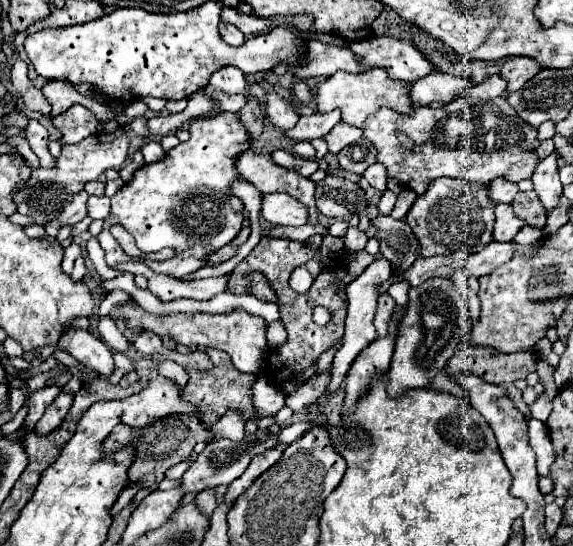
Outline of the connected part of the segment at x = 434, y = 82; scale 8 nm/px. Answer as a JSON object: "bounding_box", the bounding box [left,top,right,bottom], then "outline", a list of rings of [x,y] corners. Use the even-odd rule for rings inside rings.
{"bounding_box":[409,72,473,106],"outline":[[[431,72],[431,76],[425,76],[423,80],[411,82],[409,98],[415,106],[427,106],[431,102],[451,102],[459,92],[469,90],[473,86],[467,78],[457,78],[443,72]]]}

